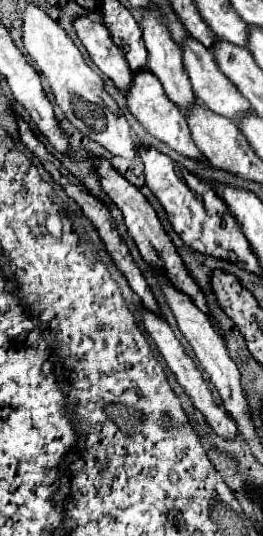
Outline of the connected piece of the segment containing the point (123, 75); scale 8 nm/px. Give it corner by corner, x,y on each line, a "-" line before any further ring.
78,17
74,21
74,29
82,45
88,49
94,65
108,75
108,79
112,79
122,95
126,95
132,83
132,73
124,61
124,53
114,45
106,25
100,21
90,21
88,17

